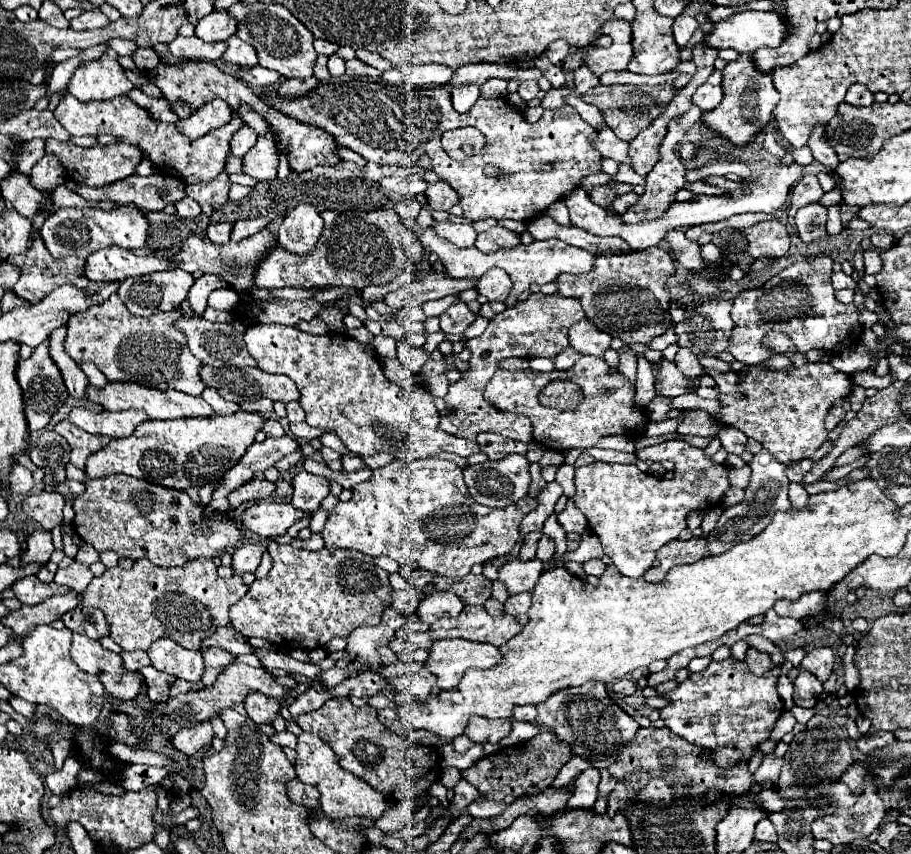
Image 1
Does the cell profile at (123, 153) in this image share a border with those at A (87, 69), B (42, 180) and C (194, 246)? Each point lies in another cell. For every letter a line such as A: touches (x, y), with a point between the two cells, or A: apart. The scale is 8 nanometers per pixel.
A: apart
B: touches (60, 162)
C: apart

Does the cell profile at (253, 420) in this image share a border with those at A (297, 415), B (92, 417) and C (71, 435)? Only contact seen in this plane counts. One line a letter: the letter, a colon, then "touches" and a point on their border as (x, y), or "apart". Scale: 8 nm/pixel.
A: apart
B: touches (132, 432)
C: touches (94, 452)

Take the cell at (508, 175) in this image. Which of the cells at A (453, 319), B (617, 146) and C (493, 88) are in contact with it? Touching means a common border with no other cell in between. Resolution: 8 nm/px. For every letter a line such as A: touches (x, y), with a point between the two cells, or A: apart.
A: apart
B: touches (596, 148)
C: touches (492, 97)

